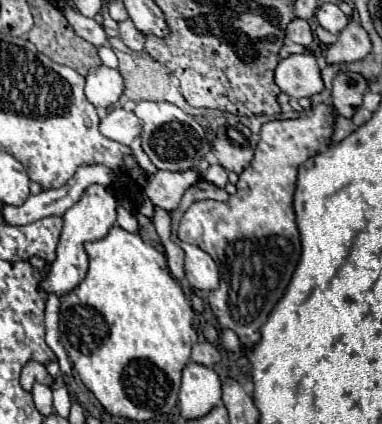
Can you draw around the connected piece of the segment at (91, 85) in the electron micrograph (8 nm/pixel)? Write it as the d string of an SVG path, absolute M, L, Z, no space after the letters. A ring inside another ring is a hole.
M100 65L96 69L90 69L90 73L86 75L84 93L94 107L108 109L110 105L114 105L118 101L122 91L124 91L124 81L122 81L118 69Z

